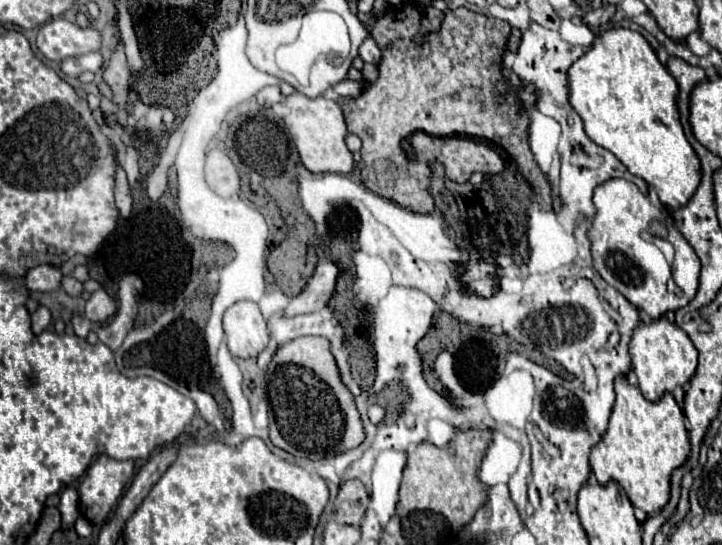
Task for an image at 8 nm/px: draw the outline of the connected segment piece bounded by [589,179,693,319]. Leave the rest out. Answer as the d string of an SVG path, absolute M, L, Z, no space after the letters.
M611 179L595 189L593 203L597 207L597 215L589 237L591 237L593 265L599 271L599 275L617 291L621 291L631 305L643 309L653 319L661 319L667 311L675 311L683 307L683 303L689 303L693 297L685 297L685 293L679 297L667 291L671 267L665 261L663 253L651 241L645 241L641 237L641 231L647 229L649 217L661 213L651 203L651 199L643 195L637 185L623 179Z

